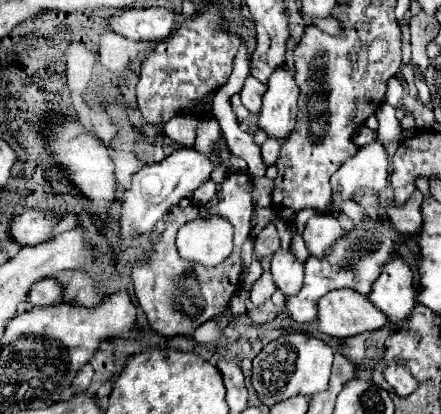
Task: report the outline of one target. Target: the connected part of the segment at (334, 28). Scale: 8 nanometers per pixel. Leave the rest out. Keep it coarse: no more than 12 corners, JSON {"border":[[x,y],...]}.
{"border":[[333,17],[314,18],[313,23],[328,34],[340,36],[341,23]]}

